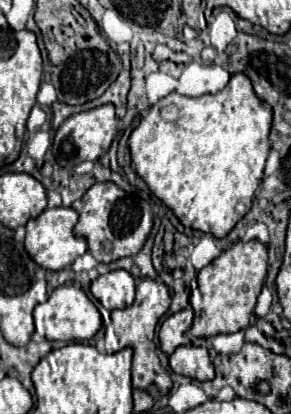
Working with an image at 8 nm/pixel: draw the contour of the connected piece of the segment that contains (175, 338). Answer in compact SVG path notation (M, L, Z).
M192 308L180 310L172 316L168 316L158 332L160 340L160 350L166 354L172 354L178 346L188 346L190 344L190 326L192 326Z

